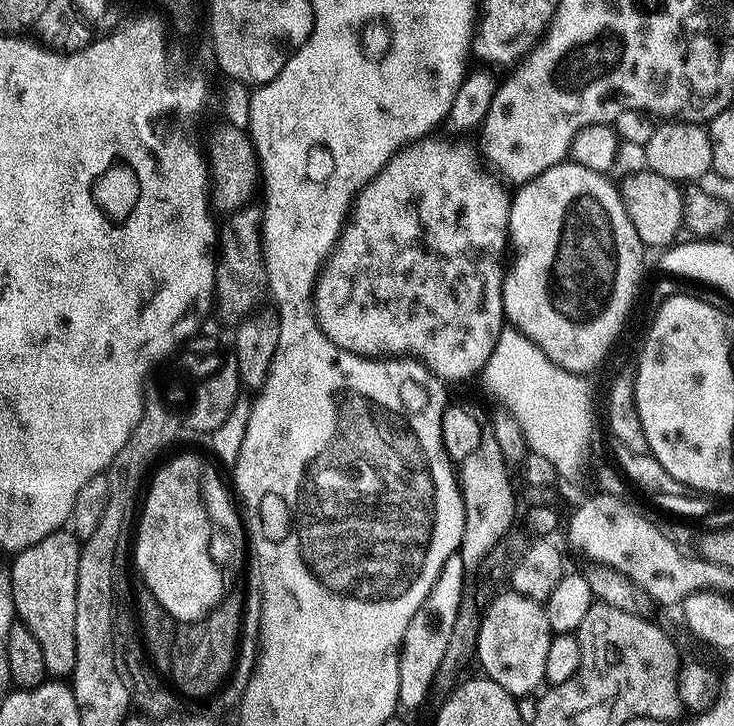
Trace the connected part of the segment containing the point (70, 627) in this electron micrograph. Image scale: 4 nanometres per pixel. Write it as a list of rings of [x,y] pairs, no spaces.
[[[61,530],[46,534],[42,542],[34,542],[34,546],[15,553],[13,560],[16,561],[10,564],[12,601],[19,623],[26,625],[30,634],[38,638],[38,646],[42,646],[46,658],[46,670],[52,678],[71,677],[76,661],[74,614],[81,547],[81,541],[71,531]]]

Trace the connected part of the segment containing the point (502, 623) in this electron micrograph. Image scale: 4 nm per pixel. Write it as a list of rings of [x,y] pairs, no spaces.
[[[505,590],[505,592],[500,592],[496,597],[493,598],[492,601],[487,601],[486,607],[483,609],[481,618],[480,618],[480,629],[478,630],[478,646],[476,647],[476,660],[478,664],[481,664],[484,667],[483,675],[487,677],[489,680],[493,680],[494,682],[498,682],[498,686],[502,686],[502,690],[506,690],[510,695],[515,696],[517,698],[522,696],[531,696],[537,690],[536,687],[541,687],[544,684],[544,675],[546,674],[546,654],[550,651],[550,642],[552,641],[554,633],[552,627],[550,626],[550,622],[548,621],[548,615],[546,614],[546,610],[544,609],[544,604],[538,600],[531,600],[530,598],[526,598],[522,594],[518,594],[517,592],[511,590]]]

